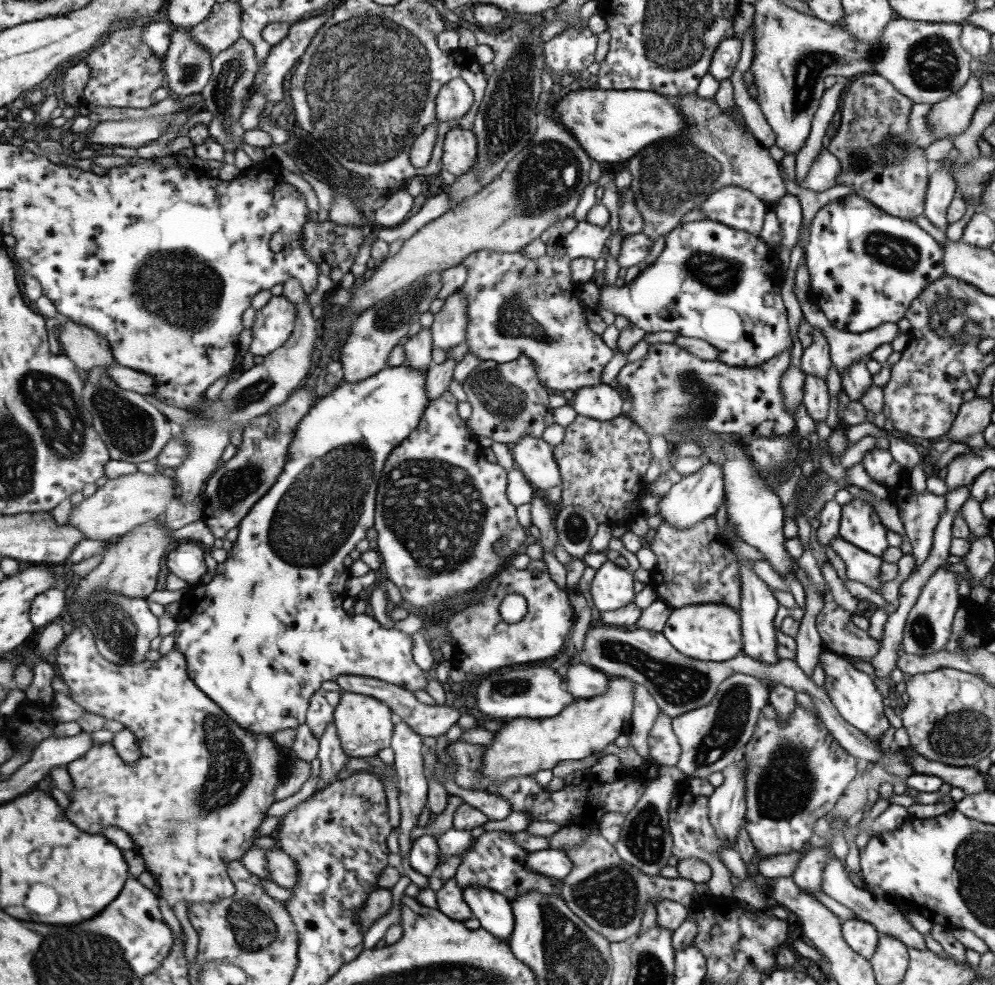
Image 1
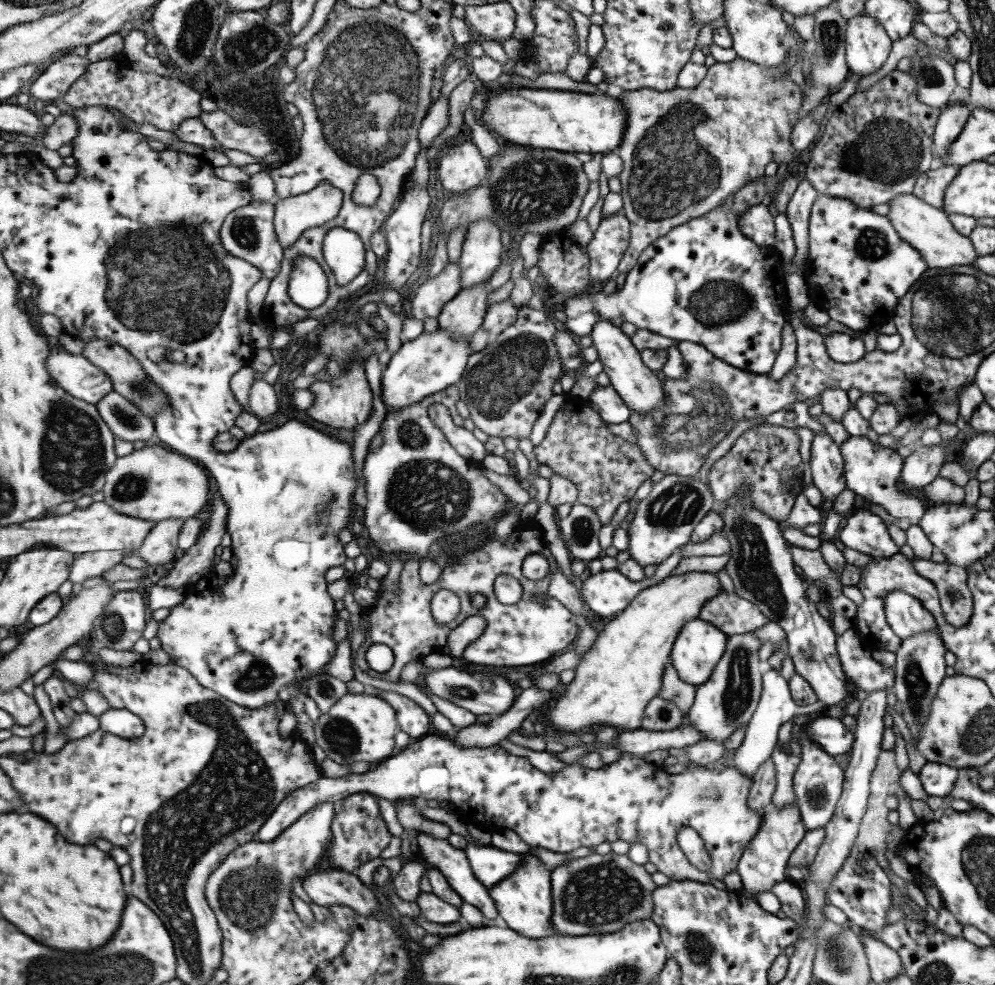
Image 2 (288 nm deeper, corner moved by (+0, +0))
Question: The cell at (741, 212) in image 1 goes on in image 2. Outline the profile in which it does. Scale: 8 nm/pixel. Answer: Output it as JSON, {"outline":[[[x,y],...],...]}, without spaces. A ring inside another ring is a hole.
{"outline":[[[747,202],[743,214],[739,216],[739,230],[743,236],[753,240],[761,248],[773,248],[775,244],[775,210],[765,202],[751,204]]]}

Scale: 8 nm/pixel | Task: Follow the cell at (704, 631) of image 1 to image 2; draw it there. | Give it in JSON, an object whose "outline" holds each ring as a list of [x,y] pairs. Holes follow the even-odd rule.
{"outline":[[[689,620],[681,632],[677,634],[673,648],[671,648],[671,656],[669,656],[669,664],[675,668],[679,680],[693,684],[695,688],[699,684],[705,684],[715,668],[715,664],[721,660],[723,652],[725,652],[725,644],[727,644],[727,634],[723,634],[719,628],[715,628],[713,624],[705,622],[705,620]]]}

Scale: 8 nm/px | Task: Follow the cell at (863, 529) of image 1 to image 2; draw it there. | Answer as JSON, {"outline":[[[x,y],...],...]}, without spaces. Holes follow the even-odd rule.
{"outline":[[[851,510],[835,538],[849,550],[871,558],[889,558],[899,554],[883,520],[869,510]]]}

